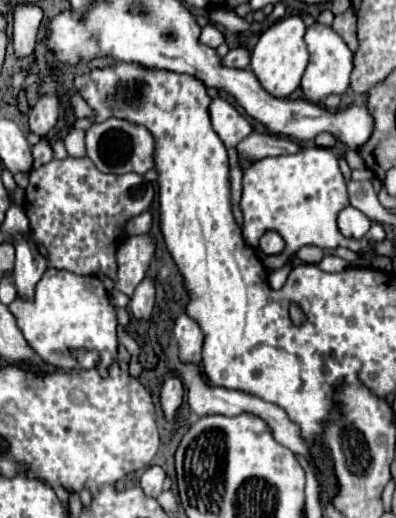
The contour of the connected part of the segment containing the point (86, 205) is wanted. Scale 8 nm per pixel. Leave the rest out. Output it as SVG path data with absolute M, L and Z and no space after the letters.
M66 157L66 159L52 159L50 163L42 165L40 169L30 173L30 183L26 187L26 201L24 211L30 221L30 235L38 245L44 245L50 253L50 267L64 269L76 275L106 275L116 281L116 249L118 249L118 229L120 229L120 243L126 235L126 223L148 211L156 197L156 189L152 181L144 181L142 175L106 175L90 163L88 157Z

